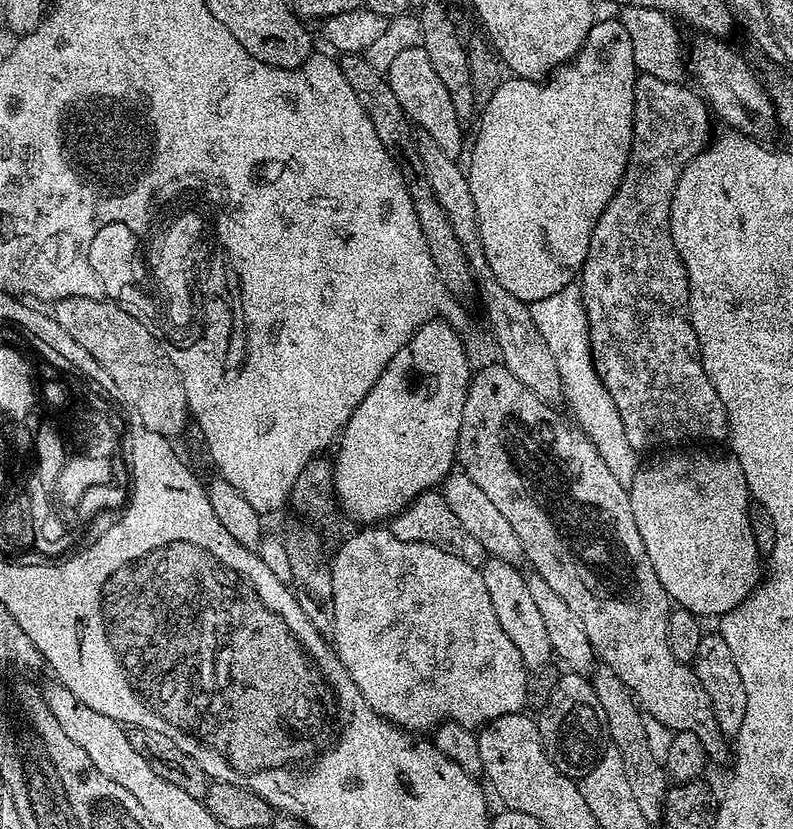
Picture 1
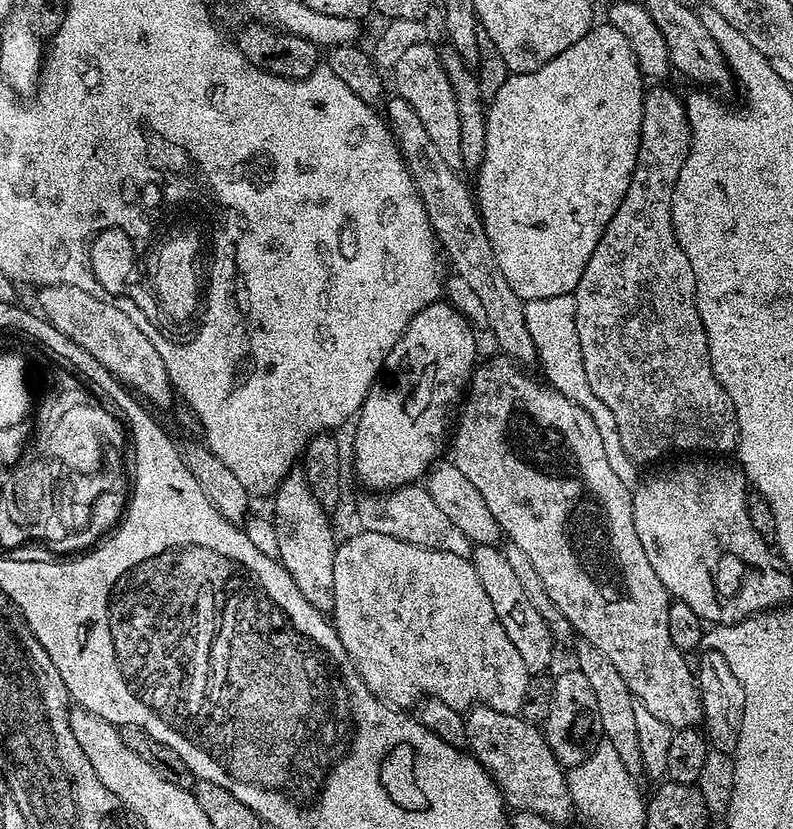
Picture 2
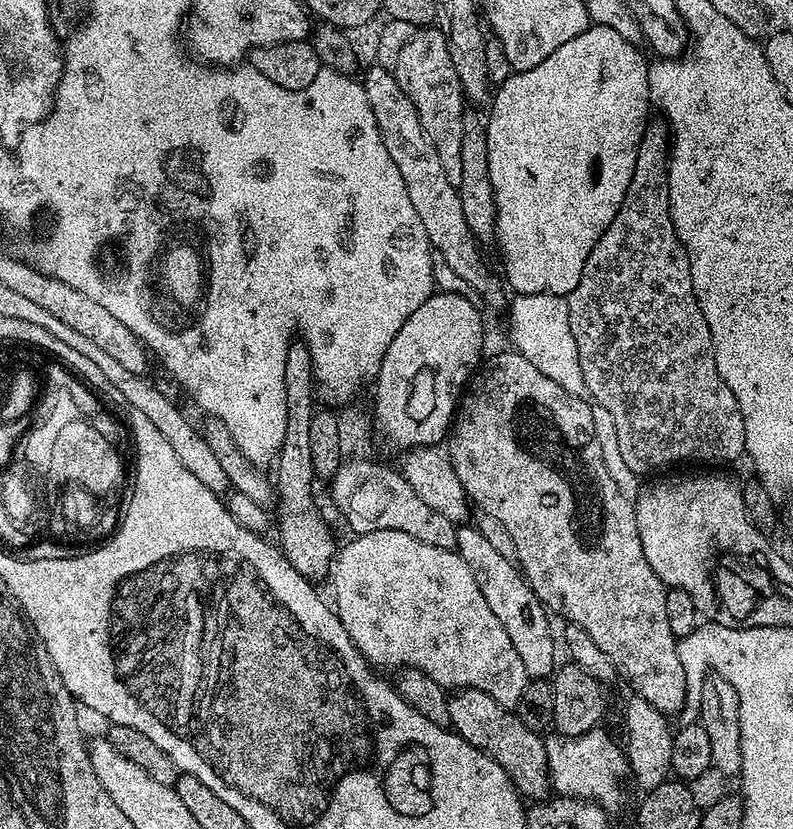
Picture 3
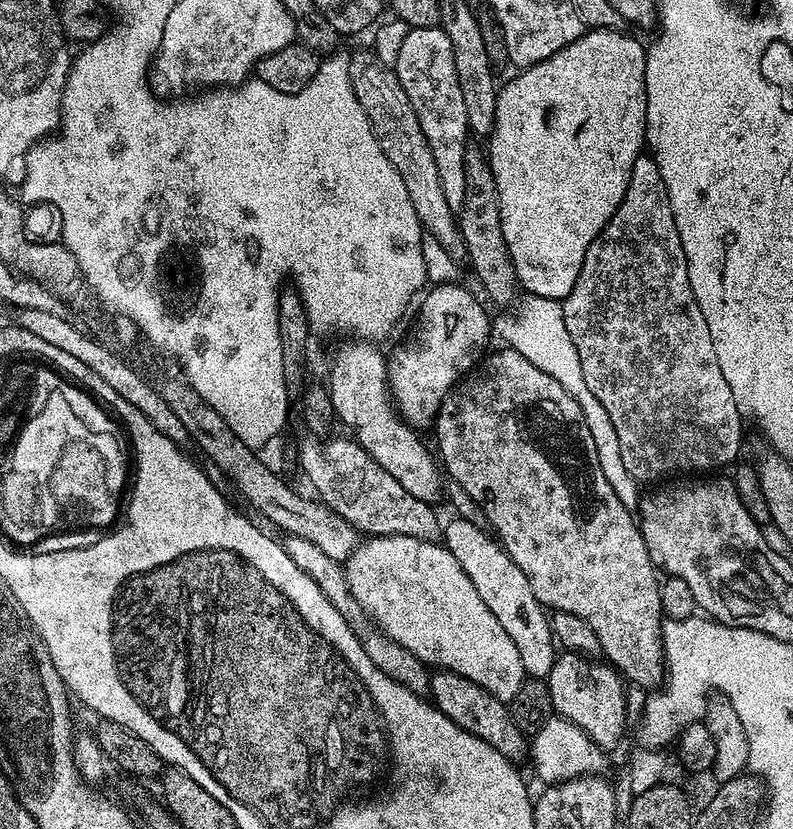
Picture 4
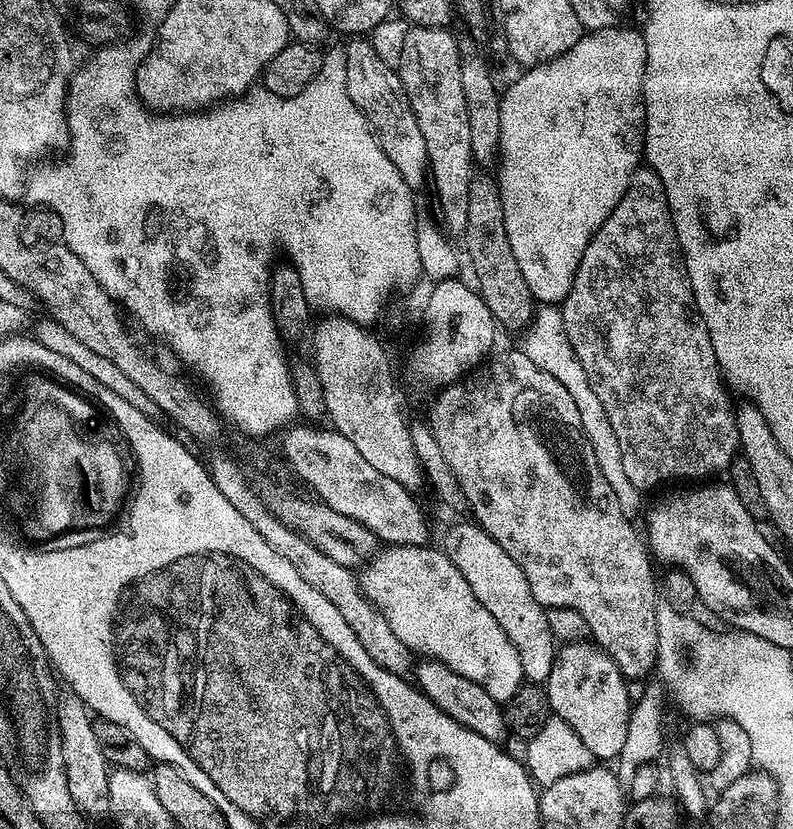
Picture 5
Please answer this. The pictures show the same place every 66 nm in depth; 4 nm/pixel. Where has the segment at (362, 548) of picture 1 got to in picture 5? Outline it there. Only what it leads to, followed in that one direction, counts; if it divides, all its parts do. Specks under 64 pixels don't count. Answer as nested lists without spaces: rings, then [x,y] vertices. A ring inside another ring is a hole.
[[[419,544],[387,547],[359,573],[360,587],[386,618],[386,622],[390,622],[390,630],[398,634],[398,639],[413,654],[442,662],[450,666],[454,674],[462,674],[462,678],[478,682],[478,686],[482,686],[490,698],[501,702],[514,698],[520,685],[525,683],[522,662],[518,659],[518,650],[514,650],[514,642],[506,638],[506,630],[498,626],[490,610],[486,610],[486,606],[474,598],[474,590],[470,590],[470,582],[462,578],[462,570],[458,570],[458,566],[454,566],[454,562],[450,562],[448,555],[439,547],[432,547]]]

